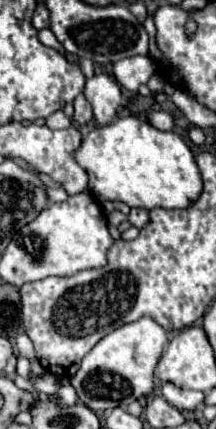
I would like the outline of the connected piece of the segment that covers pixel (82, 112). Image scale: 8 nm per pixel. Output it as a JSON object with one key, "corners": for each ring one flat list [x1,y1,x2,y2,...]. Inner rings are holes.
{"corners":[[75,98,75,114,73,114,73,120,77,124,87,124,87,122,93,120,91,104,85,98]]}

